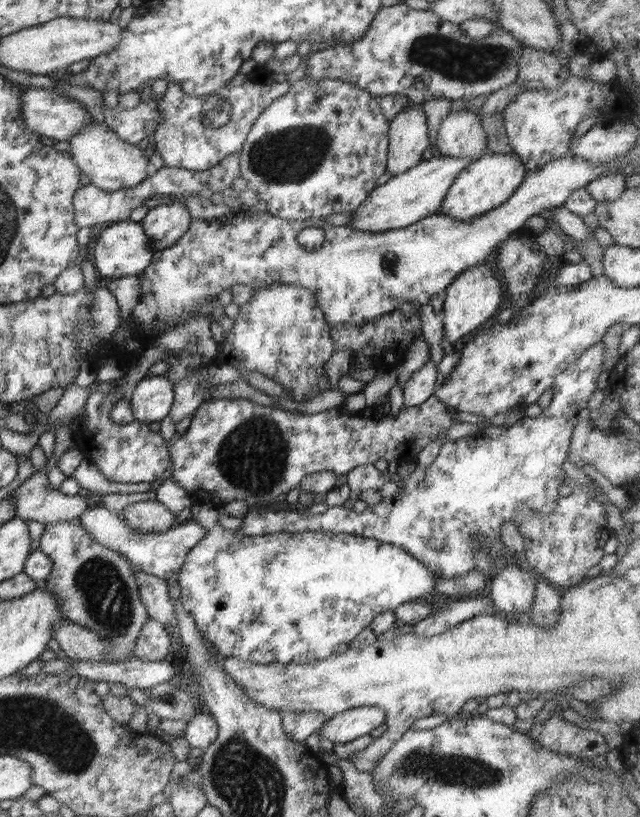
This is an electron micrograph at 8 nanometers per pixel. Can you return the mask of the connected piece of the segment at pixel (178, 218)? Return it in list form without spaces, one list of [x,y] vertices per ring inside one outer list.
[[[179,201],[150,209],[140,222],[154,251],[170,248],[178,243],[192,223],[190,212]]]

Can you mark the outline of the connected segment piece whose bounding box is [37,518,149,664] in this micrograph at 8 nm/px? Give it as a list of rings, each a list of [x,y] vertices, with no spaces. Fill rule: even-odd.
[[[80,518],[72,521],[46,523],[44,533],[38,542],[38,549],[52,559],[52,570],[47,579],[38,582],[37,585],[46,587],[50,593],[54,593],[60,599],[60,609],[62,609],[65,620],[85,626],[98,633],[100,637],[110,638],[109,654],[111,654],[111,658],[104,662],[119,664],[132,658],[138,633],[142,631],[142,626],[148,621],[149,615],[146,606],[140,600],[138,582],[130,570],[129,561],[118,551],[96,542],[92,534],[82,527]]]

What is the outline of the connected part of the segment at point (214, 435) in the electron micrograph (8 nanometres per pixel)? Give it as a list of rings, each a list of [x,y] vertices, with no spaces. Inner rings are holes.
[[[432,395],[426,402],[422,402],[418,406],[412,406],[412,408],[401,408],[399,413],[394,416],[396,420],[392,418],[382,418],[380,422],[374,421],[374,416],[367,409],[362,411],[350,411],[346,408],[333,407],[329,410],[323,412],[318,412],[315,414],[306,414],[302,413],[299,410],[283,410],[278,406],[265,406],[253,402],[250,399],[246,398],[212,398],[211,400],[204,400],[202,404],[197,408],[196,412],[192,416],[192,421],[188,426],[185,433],[181,436],[175,434],[170,443],[167,444],[169,450],[169,459],[173,464],[173,476],[176,479],[176,483],[184,490],[188,491],[188,494],[194,499],[194,502],[198,504],[210,503],[220,504],[222,500],[224,504],[232,502],[232,500],[243,500],[247,503],[251,509],[260,507],[260,505],[268,504],[277,498],[286,496],[290,490],[294,489],[301,480],[308,476],[309,474],[322,471],[334,472],[335,475],[348,474],[352,469],[360,465],[373,465],[376,460],[383,458],[390,462],[393,458],[396,458],[399,462],[401,461],[415,461],[417,460],[417,454],[422,450],[426,445],[429,445],[435,439],[445,438],[444,432],[446,432],[452,424],[454,424],[452,412],[447,410],[447,404],[438,400],[438,397]]]

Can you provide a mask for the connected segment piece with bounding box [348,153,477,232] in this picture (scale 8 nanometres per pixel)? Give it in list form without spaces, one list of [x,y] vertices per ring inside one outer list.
[[[439,153],[430,160],[423,159],[403,174],[389,179],[383,186],[374,188],[367,200],[352,212],[352,221],[348,226],[363,232],[386,232],[411,226],[422,218],[436,215],[459,173],[476,160],[477,158],[458,160]]]

